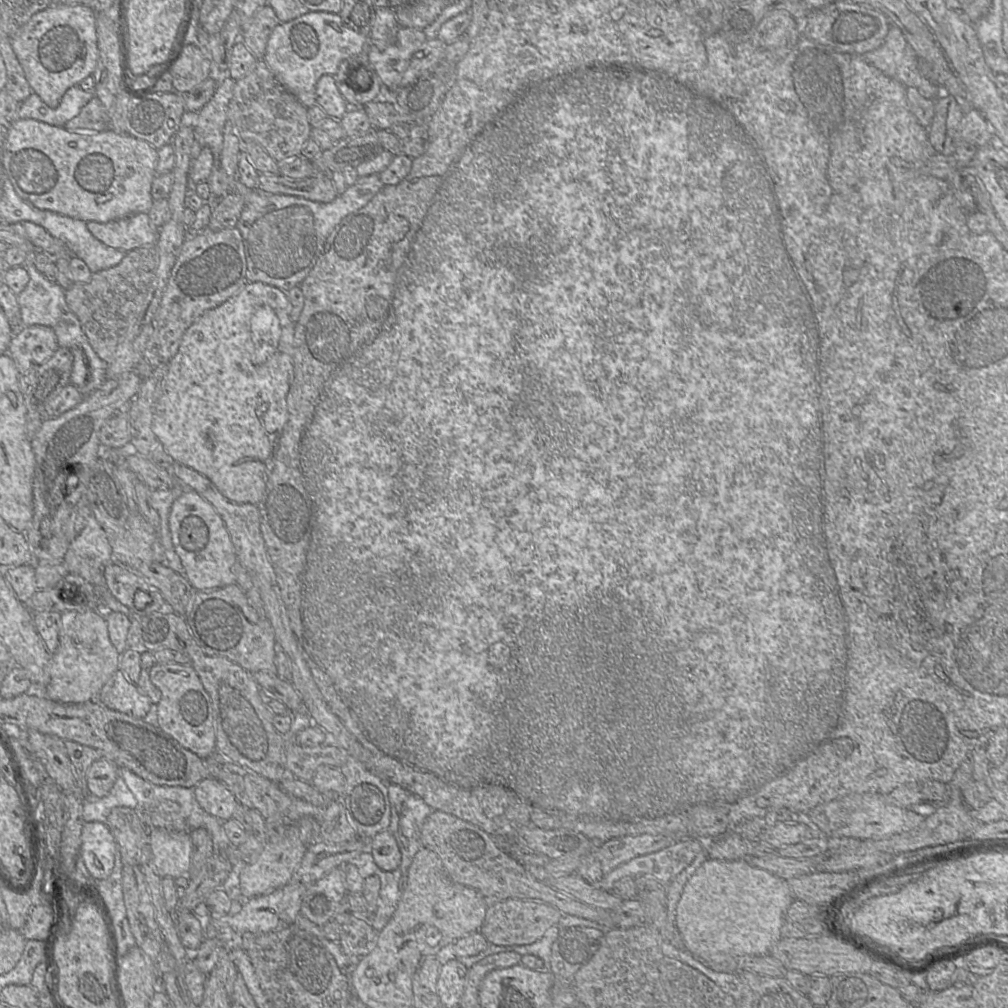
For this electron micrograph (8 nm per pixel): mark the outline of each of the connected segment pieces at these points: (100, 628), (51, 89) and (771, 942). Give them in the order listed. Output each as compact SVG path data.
M99 610L61 613L59 644L52 654L49 680L40 692L65 704L96 701L104 684L118 670L119 658L109 639L105 613Z
M51 4L9 38L28 83L51 108L56 108L65 92L91 76L97 66L96 14L83 4Z
M708 859L685 884L676 907L675 925L685 949L706 966L708 962L724 961L732 956L766 955L781 939L781 929L792 902L787 880L751 866L745 860Z

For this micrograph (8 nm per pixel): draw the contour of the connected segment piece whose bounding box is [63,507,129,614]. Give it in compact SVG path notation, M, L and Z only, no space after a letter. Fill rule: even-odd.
M92 507L91 510L92 513L89 520L71 542L63 563L69 574L80 576L94 586L100 598L100 605L103 611L129 614L128 609L113 597L107 588L104 571L108 565L113 563L112 547L108 533L96 521Z

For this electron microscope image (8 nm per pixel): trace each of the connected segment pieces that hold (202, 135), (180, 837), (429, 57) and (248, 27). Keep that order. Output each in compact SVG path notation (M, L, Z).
M230 77L220 82L209 102L199 112L185 112L182 124L195 130L195 139L201 147L211 149L214 158L219 158L223 148L223 127L228 120L229 103L235 80Z
M154 828L149 835L151 865L162 878L179 878L191 868L190 832Z
M439 39L428 40L414 54L407 70L404 72L398 89L390 90L397 92L401 88L413 83L424 72L438 65L445 58L447 44Z
M268 5L263 6L243 24L240 42L249 49L257 60L263 60L268 39L274 28L280 23L275 11Z

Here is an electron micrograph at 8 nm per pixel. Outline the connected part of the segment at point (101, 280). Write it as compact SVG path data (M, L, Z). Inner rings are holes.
M156 245L140 247L140 248L134 249L130 252L127 252L126 255L124 256L124 258L122 259L122 261L118 265L116 265L112 268L106 269L106 270L102 270L102 271L93 273L91 281L89 283L74 284L73 286L71 286L70 288L65 290L65 300L66 300L67 305L79 319L82 329L83 329L85 335L87 336L89 343L92 346L93 350L107 364L112 362L119 344L121 342L123 342L130 335L130 333L132 333L133 329L137 328L137 326L139 325L139 323L145 313L145 310L147 309L150 301L152 300L153 281L155 279L157 265L158 265L158 253L157 253L157 249L156 249Z

